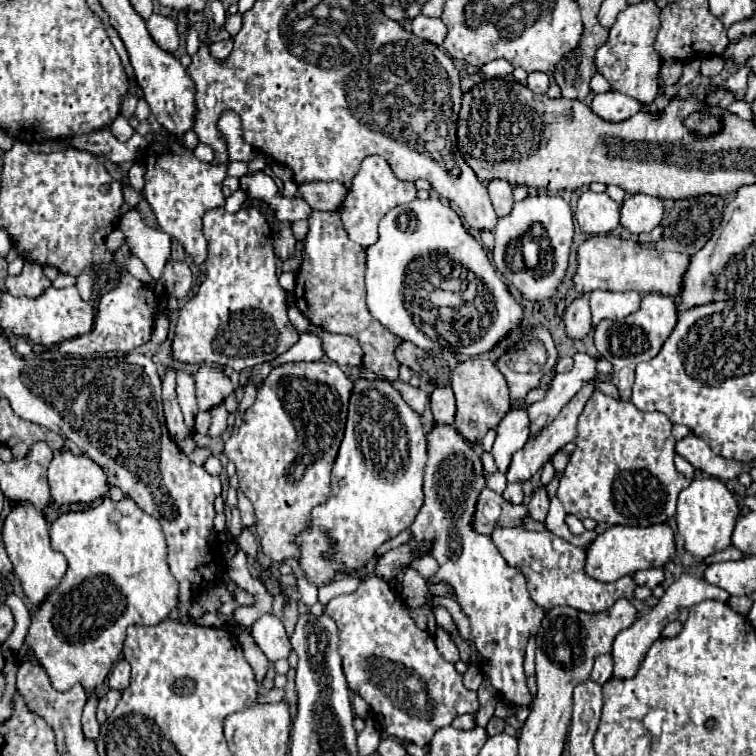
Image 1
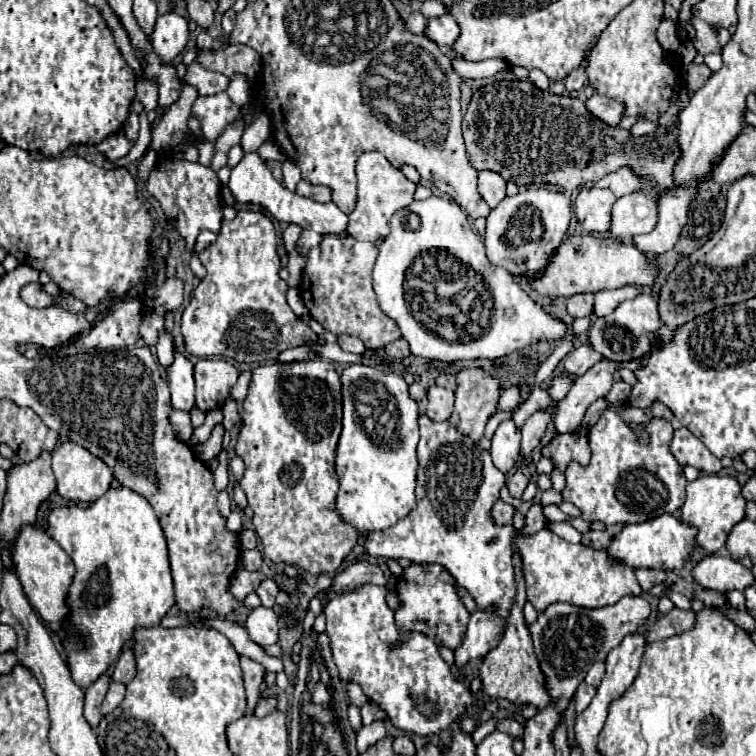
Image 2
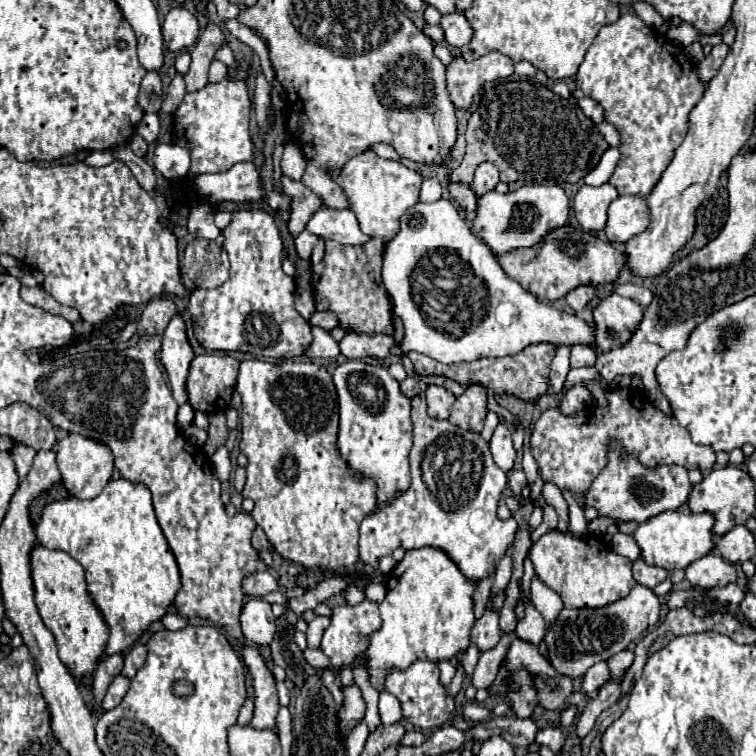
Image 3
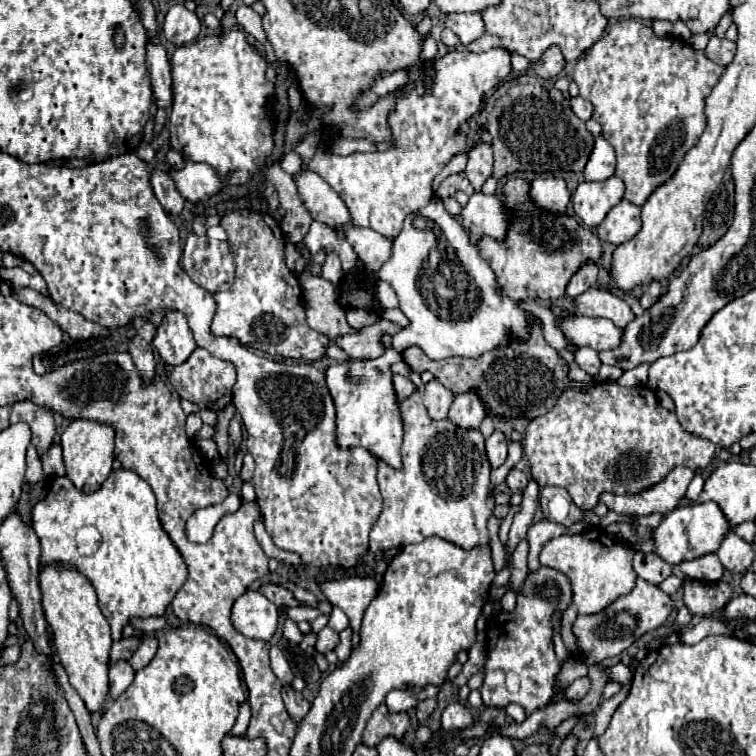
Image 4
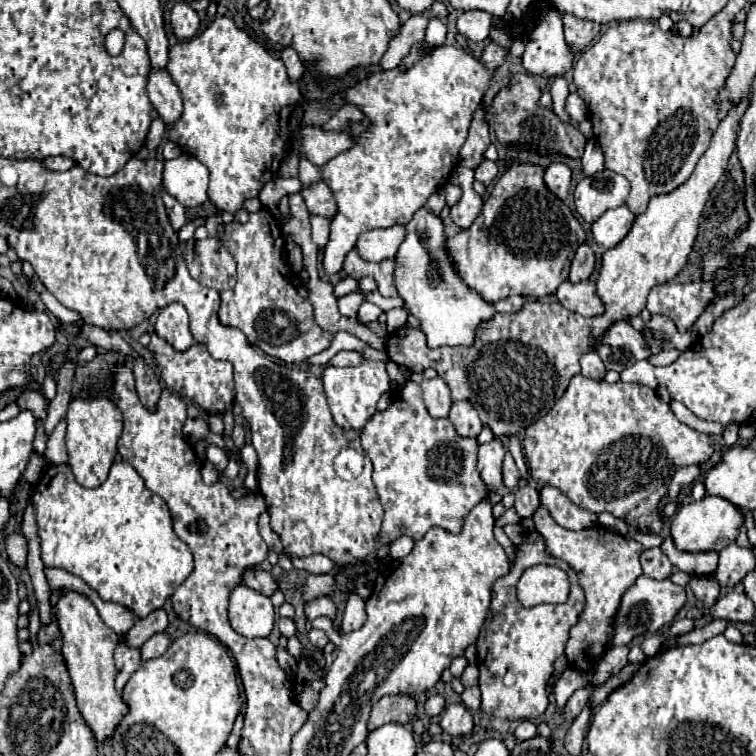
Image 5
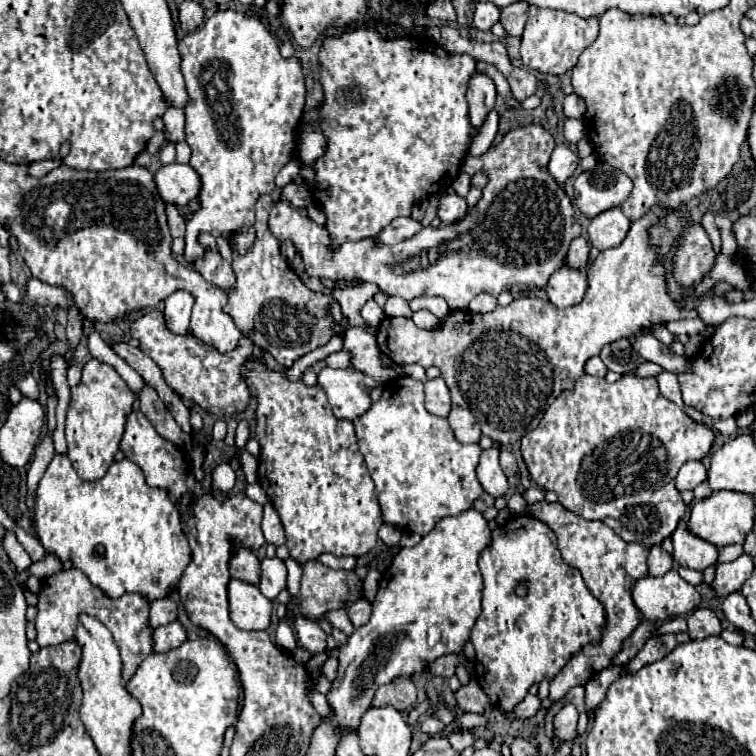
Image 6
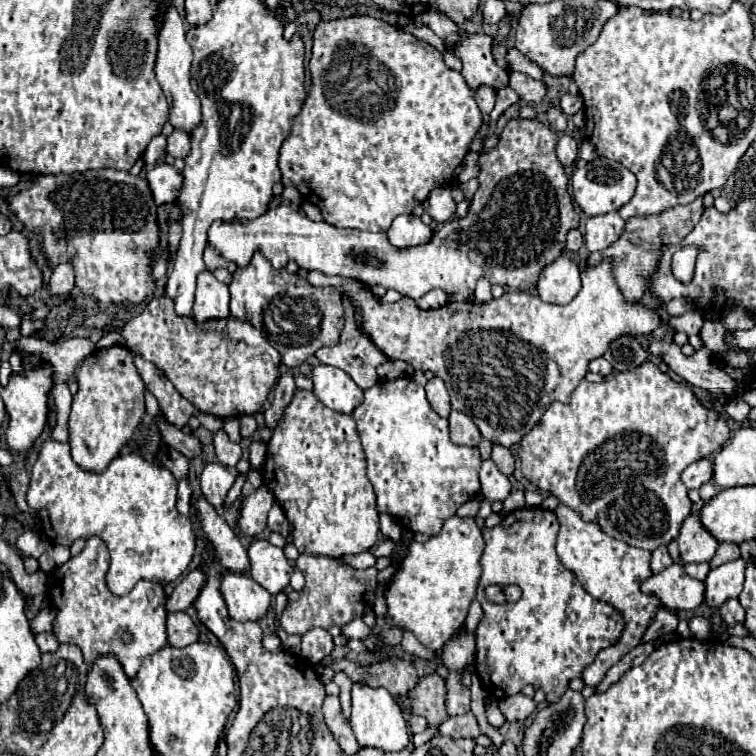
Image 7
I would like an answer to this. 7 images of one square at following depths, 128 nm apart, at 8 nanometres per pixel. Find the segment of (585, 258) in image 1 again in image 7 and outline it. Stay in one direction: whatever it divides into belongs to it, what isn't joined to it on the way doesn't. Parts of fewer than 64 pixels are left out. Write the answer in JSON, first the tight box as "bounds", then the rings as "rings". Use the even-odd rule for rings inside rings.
{"bounds":[207,118,580,302],"rings":[[[522,118],[510,120],[504,132],[500,134],[498,144],[490,152],[480,154],[478,158],[480,188],[474,194],[474,200],[470,204],[466,218],[454,218],[442,224],[440,228],[434,230],[430,242],[420,246],[396,248],[388,242],[386,234],[336,228],[324,220],[314,222],[308,216],[296,212],[286,202],[272,206],[266,214],[262,214],[256,220],[215,221],[208,230],[207,240],[212,246],[216,246],[216,250],[226,260],[236,262],[238,266],[246,266],[252,254],[256,250],[262,250],[262,254],[276,268],[284,268],[288,260],[296,260],[300,268],[320,270],[328,276],[360,280],[366,286],[382,284],[386,290],[396,290],[402,296],[412,300],[418,300],[430,290],[440,288],[448,296],[448,302],[468,302],[470,296],[474,294],[478,278],[488,278],[492,286],[498,284],[498,286],[510,286],[520,290],[534,290],[544,266],[552,264],[566,248],[566,234],[572,228],[578,228],[580,224],[580,216],[574,212],[572,198],[566,190],[568,178],[564,174],[562,164],[556,160],[556,154],[554,154],[556,142],[558,142],[556,132],[538,120],[522,120]]]}

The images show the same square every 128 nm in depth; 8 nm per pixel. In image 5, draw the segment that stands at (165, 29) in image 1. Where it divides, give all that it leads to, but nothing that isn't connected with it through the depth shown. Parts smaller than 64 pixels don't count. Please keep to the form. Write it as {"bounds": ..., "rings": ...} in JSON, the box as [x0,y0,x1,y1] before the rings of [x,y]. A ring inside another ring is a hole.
{"bounds":[170,2,200,40],"rings":[[[178,2],[170,14],[170,26],[178,40],[188,40],[198,32],[200,18],[186,2]]]}

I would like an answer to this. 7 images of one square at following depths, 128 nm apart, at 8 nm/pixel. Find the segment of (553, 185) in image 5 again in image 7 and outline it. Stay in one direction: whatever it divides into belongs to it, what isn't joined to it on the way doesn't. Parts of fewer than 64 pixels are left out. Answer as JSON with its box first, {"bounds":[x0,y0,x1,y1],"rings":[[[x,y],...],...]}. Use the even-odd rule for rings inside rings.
{"bounds":[556,136,580,168],"rings":[[[562,136],[558,140],[558,146],[556,146],[556,156],[558,156],[558,162],[566,168],[566,166],[574,166],[576,158],[578,158],[578,142],[580,138],[572,138],[572,136]]]}

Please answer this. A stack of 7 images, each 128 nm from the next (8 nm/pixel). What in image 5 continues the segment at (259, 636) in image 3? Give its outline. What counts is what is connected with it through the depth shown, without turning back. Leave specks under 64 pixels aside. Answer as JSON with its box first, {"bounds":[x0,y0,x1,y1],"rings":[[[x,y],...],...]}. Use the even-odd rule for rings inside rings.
{"bounds":[228,584,274,638],"rings":[[[244,584],[232,590],[228,614],[232,628],[246,638],[268,636],[274,628],[274,606],[270,598]]]}

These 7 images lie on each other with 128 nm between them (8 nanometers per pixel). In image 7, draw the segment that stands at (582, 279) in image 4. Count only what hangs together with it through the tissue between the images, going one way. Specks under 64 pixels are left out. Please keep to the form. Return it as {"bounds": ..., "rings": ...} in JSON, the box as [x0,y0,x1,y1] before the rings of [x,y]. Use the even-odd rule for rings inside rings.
{"bounds":[566,230,584,252],"rings":[[[572,230],[572,232],[568,232],[568,240],[566,240],[566,248],[568,248],[570,252],[578,252],[578,250],[580,250],[582,246],[584,246],[584,238],[582,238],[580,230]]]}

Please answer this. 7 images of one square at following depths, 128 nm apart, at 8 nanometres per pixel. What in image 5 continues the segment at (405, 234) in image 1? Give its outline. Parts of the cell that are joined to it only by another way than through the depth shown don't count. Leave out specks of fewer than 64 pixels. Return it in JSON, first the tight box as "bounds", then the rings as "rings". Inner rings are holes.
{"bounds":[394,208,650,360],"rings":[[[420,208],[406,224],[406,238],[394,258],[394,280],[398,296],[404,300],[404,310],[418,318],[420,330],[432,350],[442,346],[472,348],[478,328],[496,316],[496,308],[462,280],[446,248],[446,240],[444,220],[438,214]],[[626,320],[614,322],[600,338],[596,338],[596,342],[612,348],[630,350],[636,360],[646,360],[650,356],[650,352],[644,348],[644,340],[640,340],[640,332],[634,330]]]}

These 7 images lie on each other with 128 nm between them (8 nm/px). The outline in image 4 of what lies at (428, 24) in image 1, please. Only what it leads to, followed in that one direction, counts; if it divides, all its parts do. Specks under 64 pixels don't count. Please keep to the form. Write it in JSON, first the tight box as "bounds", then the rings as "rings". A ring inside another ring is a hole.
{"bounds":[446,14,484,44],"rings":[[[448,14],[446,28],[450,28],[462,44],[470,44],[484,34],[484,22],[480,20],[480,14]]]}

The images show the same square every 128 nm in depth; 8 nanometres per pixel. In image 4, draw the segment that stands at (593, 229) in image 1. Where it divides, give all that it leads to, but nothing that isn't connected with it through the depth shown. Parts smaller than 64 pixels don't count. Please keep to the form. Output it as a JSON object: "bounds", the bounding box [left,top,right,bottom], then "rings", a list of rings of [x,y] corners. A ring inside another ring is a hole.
{"bounds":[572,176,624,228],"rings":[[[616,176],[604,182],[582,182],[572,196],[574,212],[584,226],[596,228],[602,224],[608,210],[622,200],[622,196],[624,184]]]}

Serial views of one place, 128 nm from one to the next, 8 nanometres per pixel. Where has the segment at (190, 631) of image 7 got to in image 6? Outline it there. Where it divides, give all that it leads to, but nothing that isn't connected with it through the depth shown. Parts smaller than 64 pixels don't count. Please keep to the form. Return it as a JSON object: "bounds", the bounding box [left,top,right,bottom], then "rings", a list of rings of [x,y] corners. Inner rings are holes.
{"bounds":[152,622,186,654],"rings":[[[172,622],[166,626],[160,626],[154,630],[154,646],[152,652],[160,654],[160,652],[168,652],[178,648],[182,642],[186,640],[186,630],[180,622]]]}

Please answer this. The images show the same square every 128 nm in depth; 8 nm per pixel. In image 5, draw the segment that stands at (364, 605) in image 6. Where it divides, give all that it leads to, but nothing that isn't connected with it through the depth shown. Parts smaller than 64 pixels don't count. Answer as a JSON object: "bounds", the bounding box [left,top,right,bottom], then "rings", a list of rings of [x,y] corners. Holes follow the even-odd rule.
{"bounds":[340,594,364,632],"rings":[[[350,594],[350,600],[346,602],[346,610],[342,616],[342,624],[340,624],[340,632],[352,632],[356,628],[360,628],[360,624],[364,624],[364,600],[360,596]]]}

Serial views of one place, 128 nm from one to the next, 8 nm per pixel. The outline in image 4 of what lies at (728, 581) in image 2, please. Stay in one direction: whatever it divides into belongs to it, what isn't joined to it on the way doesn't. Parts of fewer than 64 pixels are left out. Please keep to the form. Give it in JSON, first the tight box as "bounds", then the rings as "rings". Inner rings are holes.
{"bounds":[680,554,724,582],"rings":[[[706,554],[696,560],[688,560],[680,564],[680,570],[690,578],[690,580],[700,580],[700,582],[718,582],[722,580],[724,566],[720,564],[716,554]]]}

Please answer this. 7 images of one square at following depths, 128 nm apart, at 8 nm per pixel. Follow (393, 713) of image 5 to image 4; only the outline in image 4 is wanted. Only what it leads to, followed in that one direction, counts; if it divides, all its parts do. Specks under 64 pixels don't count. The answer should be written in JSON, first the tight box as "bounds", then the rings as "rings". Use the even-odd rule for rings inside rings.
{"bounds":[362,704,410,748],"rings":[[[380,704],[380,708],[376,708],[372,718],[368,720],[368,726],[362,734],[362,744],[372,748],[372,746],[378,746],[386,736],[404,738],[408,728],[410,728],[410,718],[406,712],[390,714],[386,706]]]}

